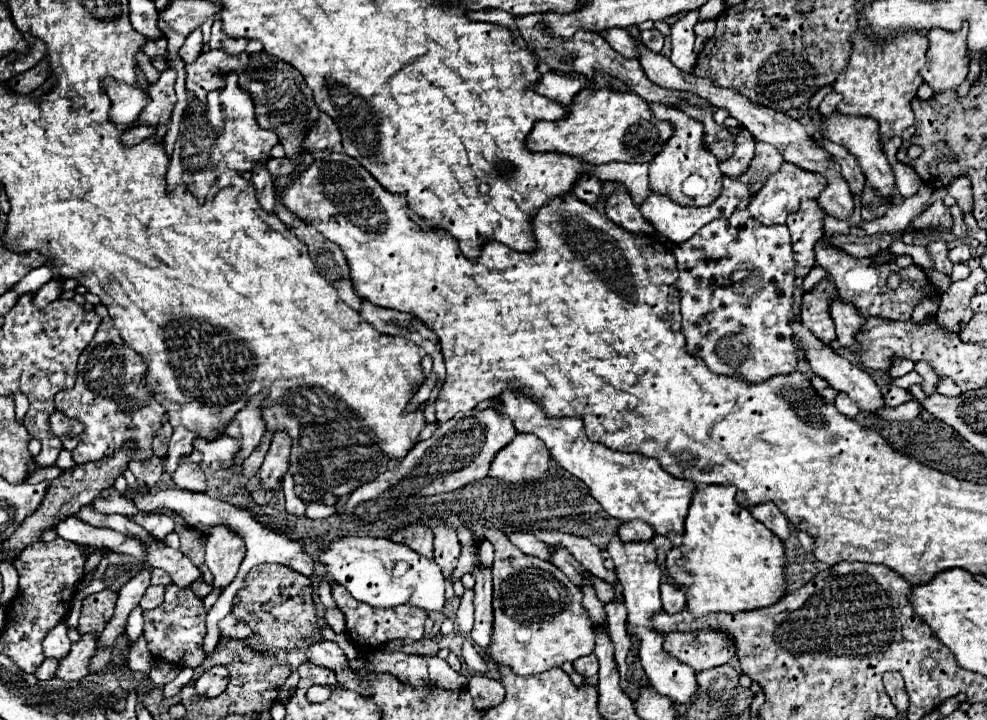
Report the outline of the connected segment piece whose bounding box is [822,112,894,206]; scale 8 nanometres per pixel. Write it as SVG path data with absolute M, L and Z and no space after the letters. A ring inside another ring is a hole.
M834 112L830 118L826 118L826 124L822 128L822 134L836 142L842 144L844 148L848 148L848 152L852 152L858 158L858 164L866 176L866 188L862 192L862 204L870 204L870 206L880 206L882 200L890 198L894 192L894 174L890 170L890 164L884 156L882 144L878 140L878 124L872 118L864 118L864 116L842 116L838 112Z

